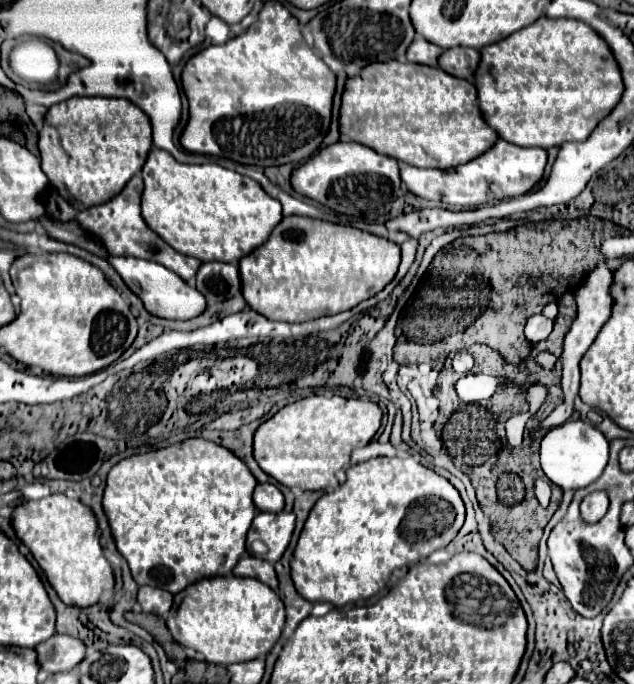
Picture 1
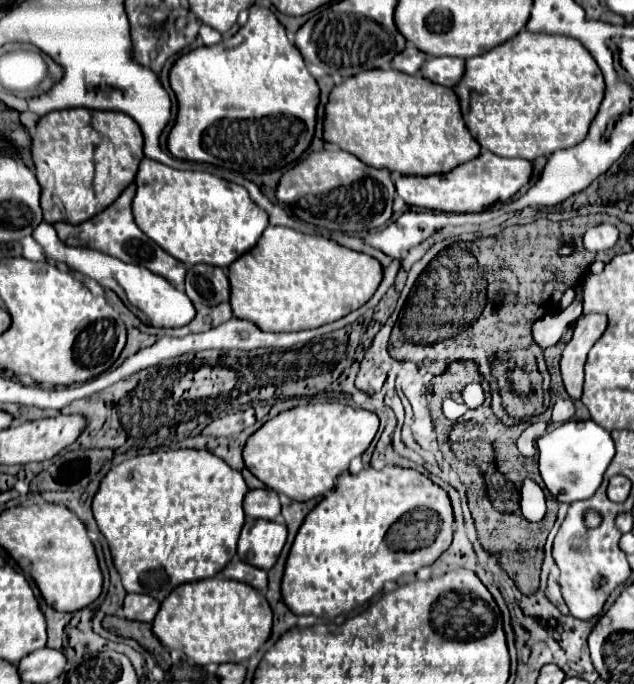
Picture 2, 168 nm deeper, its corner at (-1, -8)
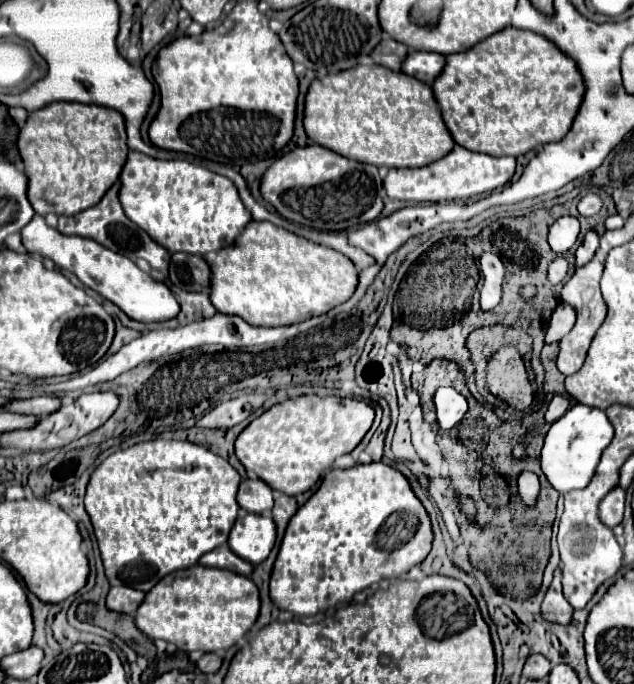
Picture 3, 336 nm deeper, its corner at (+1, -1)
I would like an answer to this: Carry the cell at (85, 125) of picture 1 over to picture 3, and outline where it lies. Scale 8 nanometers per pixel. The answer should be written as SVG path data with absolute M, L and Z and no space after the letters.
M65 101L29 113L17 147L29 181L27 197L37 215L75 215L93 207L119 179L129 153L125 121L115 109Z

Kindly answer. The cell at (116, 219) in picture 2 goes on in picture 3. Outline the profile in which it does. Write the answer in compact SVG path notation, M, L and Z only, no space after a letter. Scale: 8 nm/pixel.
M115 183L115 185L103 195L103 199L101 199L97 205L93 205L93 207L81 211L81 213L77 213L77 215L61 215L57 229L59 229L61 233L65 233L65 235L89 237L89 239L93 239L93 241L105 245L107 249L113 249L115 253L121 253L121 255L125 255L125 257L141 257L141 259L145 259L155 271L167 275L169 257L171 257L169 251L163 249L161 245L157 245L143 229L137 229L137 225L133 225L133 223L125 217L123 209L121 209L121 203L119 203L119 199L117 199L117 193L119 193L119 183Z

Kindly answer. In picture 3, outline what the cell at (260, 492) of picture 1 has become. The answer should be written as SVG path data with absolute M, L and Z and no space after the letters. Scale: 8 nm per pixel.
M243 479L237 493L237 503L249 513L263 513L271 511L273 495L271 487L261 479Z

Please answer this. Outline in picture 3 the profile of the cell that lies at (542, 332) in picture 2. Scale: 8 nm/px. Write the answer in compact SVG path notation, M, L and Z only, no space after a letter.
M587 231L583 243L579 245L579 249L577 249L577 253L575 253L575 257L577 257L577 265L585 265L585 263L589 263L589 261L593 259L597 247L599 247L599 235L597 235L595 231Z

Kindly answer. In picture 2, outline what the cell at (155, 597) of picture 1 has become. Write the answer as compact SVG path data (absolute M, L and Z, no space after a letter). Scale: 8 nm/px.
M127 594L123 604L125 618L139 620L139 622L153 622L159 608L161 608L161 602L147 594Z

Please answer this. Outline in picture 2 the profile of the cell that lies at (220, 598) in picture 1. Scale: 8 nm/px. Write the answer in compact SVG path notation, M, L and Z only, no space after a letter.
M221 576L189 582L171 592L161 602L163 608L155 616L153 632L169 650L181 648L195 664L223 664L249 660L263 642L269 640L273 628L273 612L267 598L237 580Z

